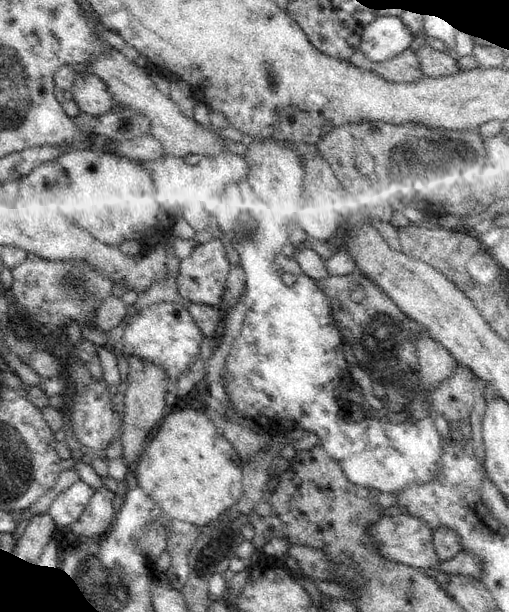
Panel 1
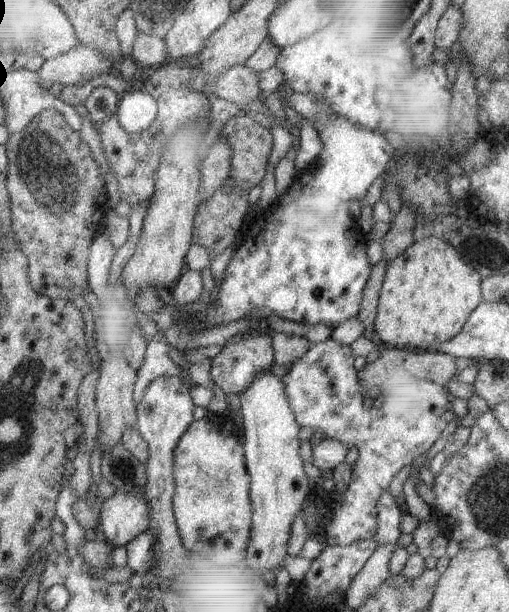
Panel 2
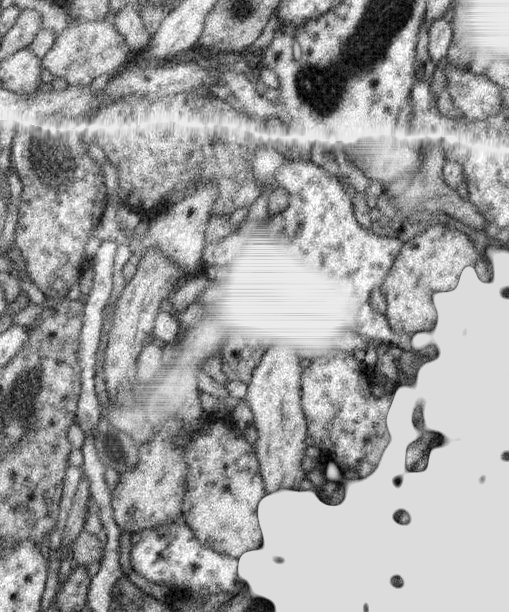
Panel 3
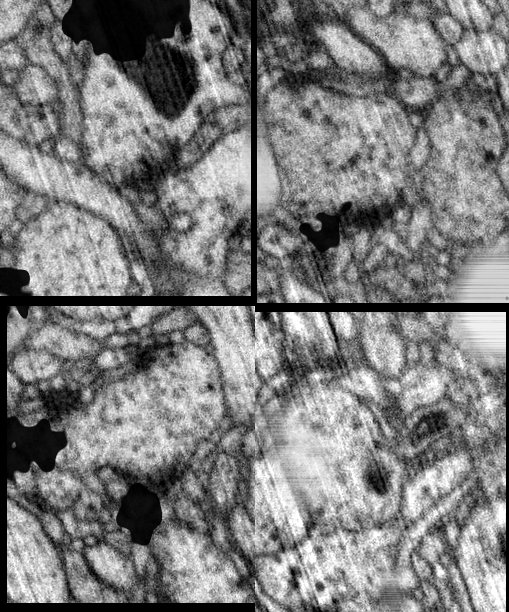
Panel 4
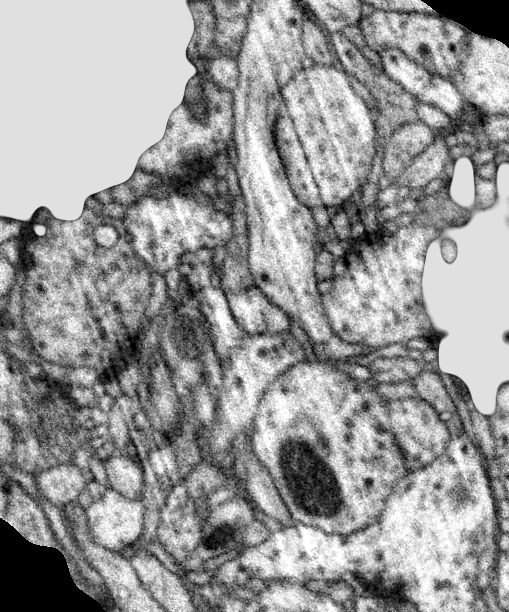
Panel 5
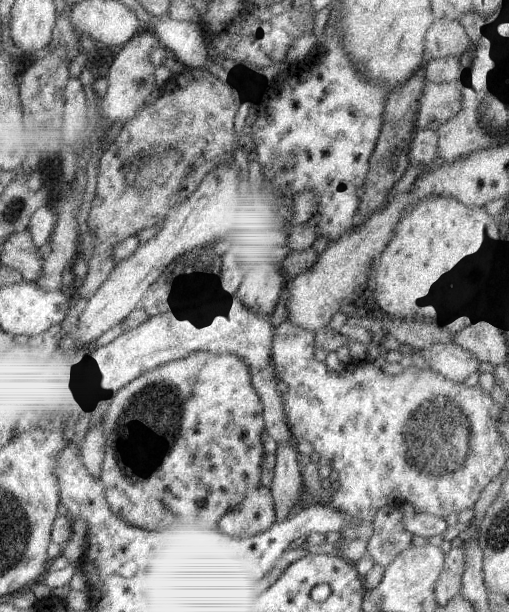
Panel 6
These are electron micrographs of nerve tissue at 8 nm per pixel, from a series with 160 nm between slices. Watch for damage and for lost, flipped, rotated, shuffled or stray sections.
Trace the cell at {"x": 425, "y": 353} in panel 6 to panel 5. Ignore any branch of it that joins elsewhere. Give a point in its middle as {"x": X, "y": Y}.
{"x": 429, "y": 165}

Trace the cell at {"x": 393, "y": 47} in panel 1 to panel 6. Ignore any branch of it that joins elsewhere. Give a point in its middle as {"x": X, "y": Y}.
{"x": 22, "y": 309}

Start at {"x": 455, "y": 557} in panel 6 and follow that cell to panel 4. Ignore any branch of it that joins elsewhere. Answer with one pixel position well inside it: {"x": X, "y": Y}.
{"x": 90, "y": 592}

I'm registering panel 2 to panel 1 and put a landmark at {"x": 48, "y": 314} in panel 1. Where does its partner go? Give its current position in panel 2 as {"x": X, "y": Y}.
{"x": 344, "y": 500}

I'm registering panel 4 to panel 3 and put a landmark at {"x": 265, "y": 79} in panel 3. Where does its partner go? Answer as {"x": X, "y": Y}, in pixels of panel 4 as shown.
{"x": 232, "y": 68}

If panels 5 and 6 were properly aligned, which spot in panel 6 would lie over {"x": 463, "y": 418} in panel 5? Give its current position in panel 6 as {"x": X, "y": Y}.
{"x": 278, "y": 542}

